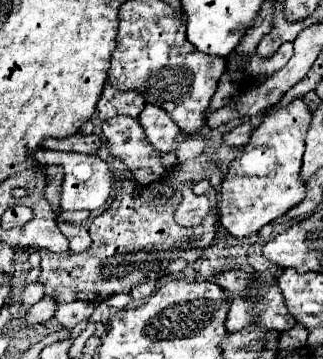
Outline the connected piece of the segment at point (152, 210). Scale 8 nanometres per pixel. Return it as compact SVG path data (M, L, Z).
M208 180L194 186L196 194L206 194L210 198L208 216L194 228L184 228L174 222L174 212L182 202L182 194L174 192L166 182L154 182L136 192L134 182L124 182L116 190L116 198L110 206L90 224L92 248L82 254L54 254L50 250L40 250L42 274L38 278L44 284L44 294L52 296L56 306L74 300L86 300L98 304L100 298L114 294L128 294L132 286L144 280L158 280L168 274L168 266L174 260L194 262L200 252L212 242L216 230L216 190Z

